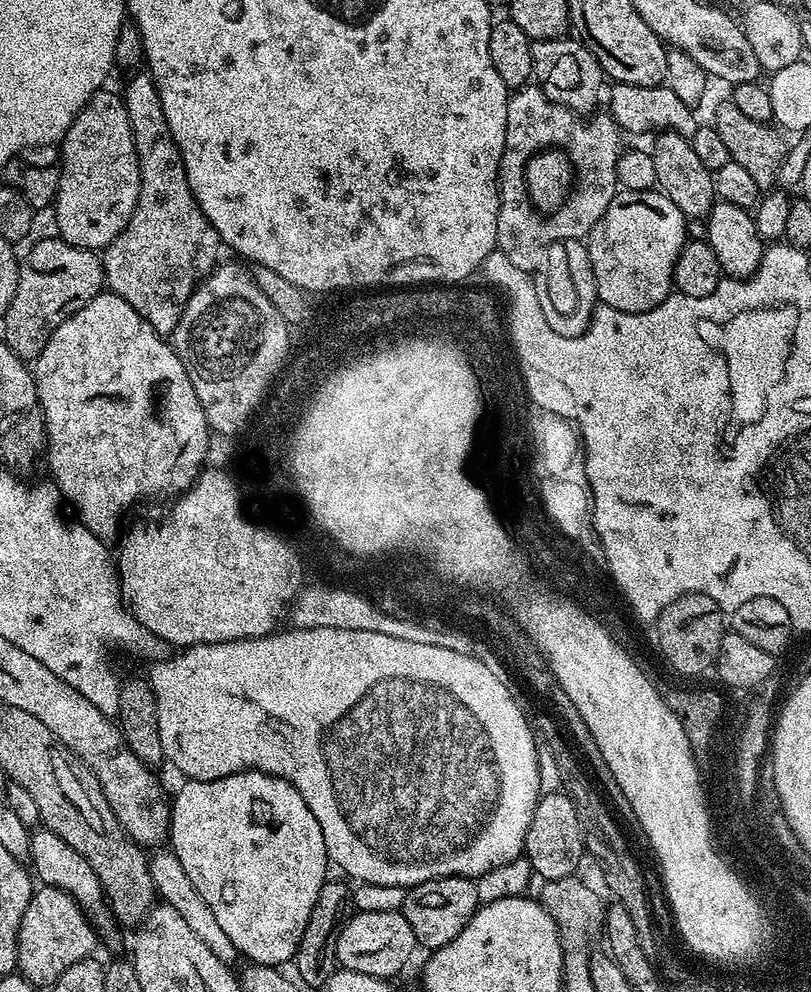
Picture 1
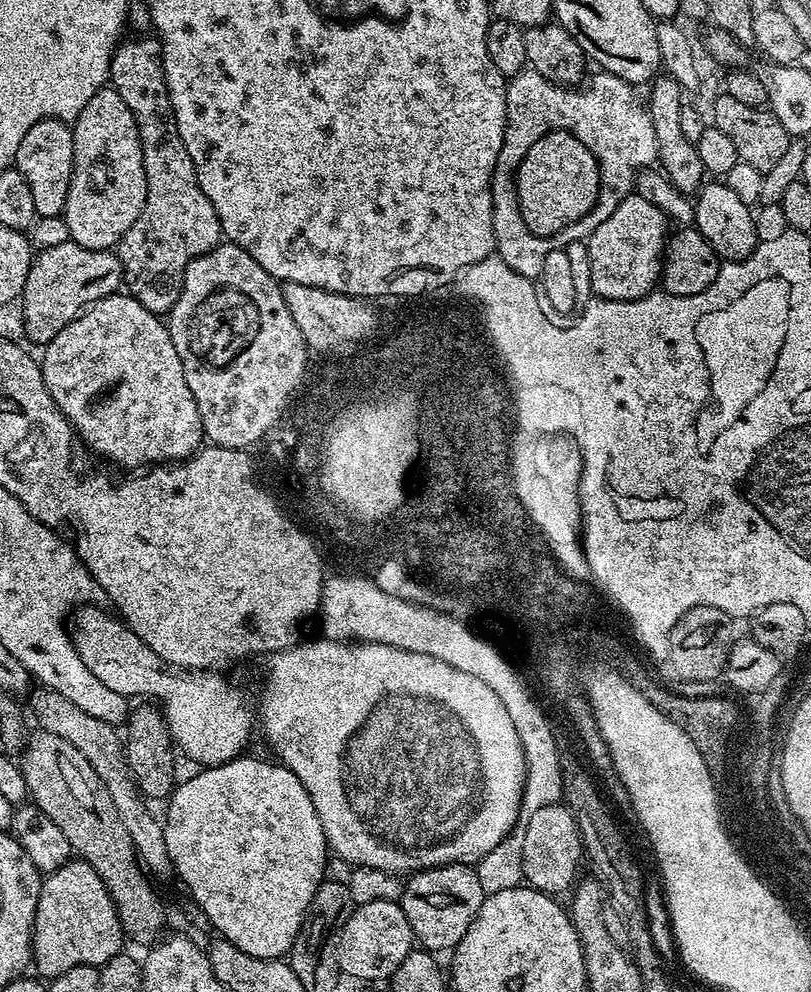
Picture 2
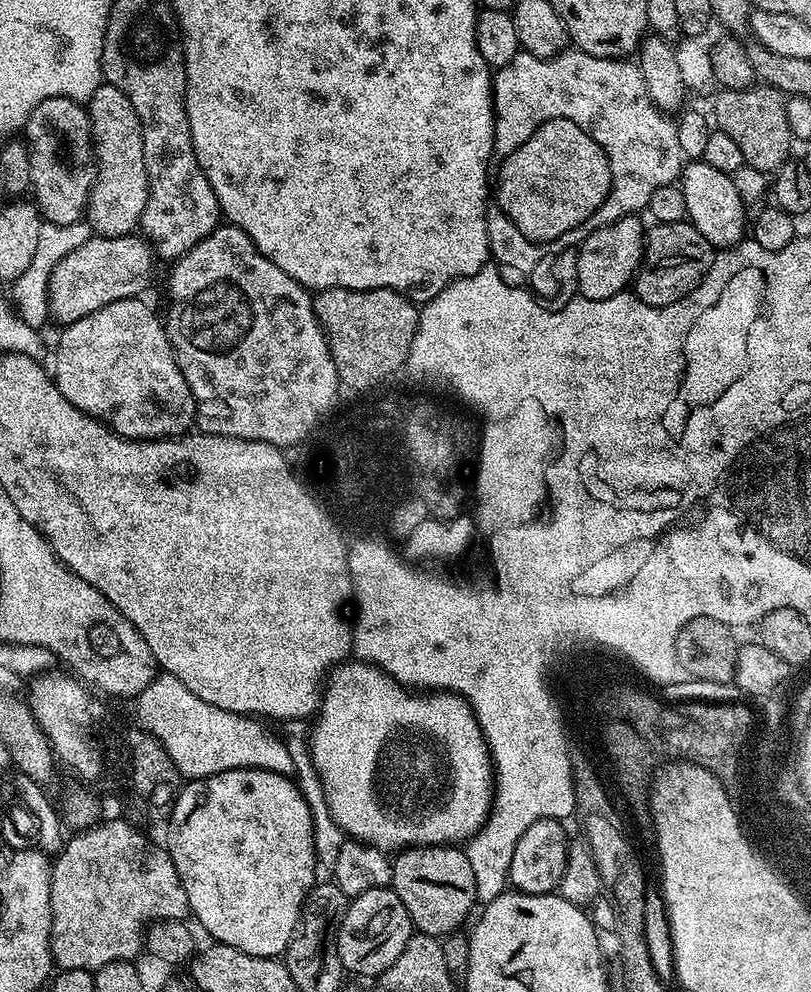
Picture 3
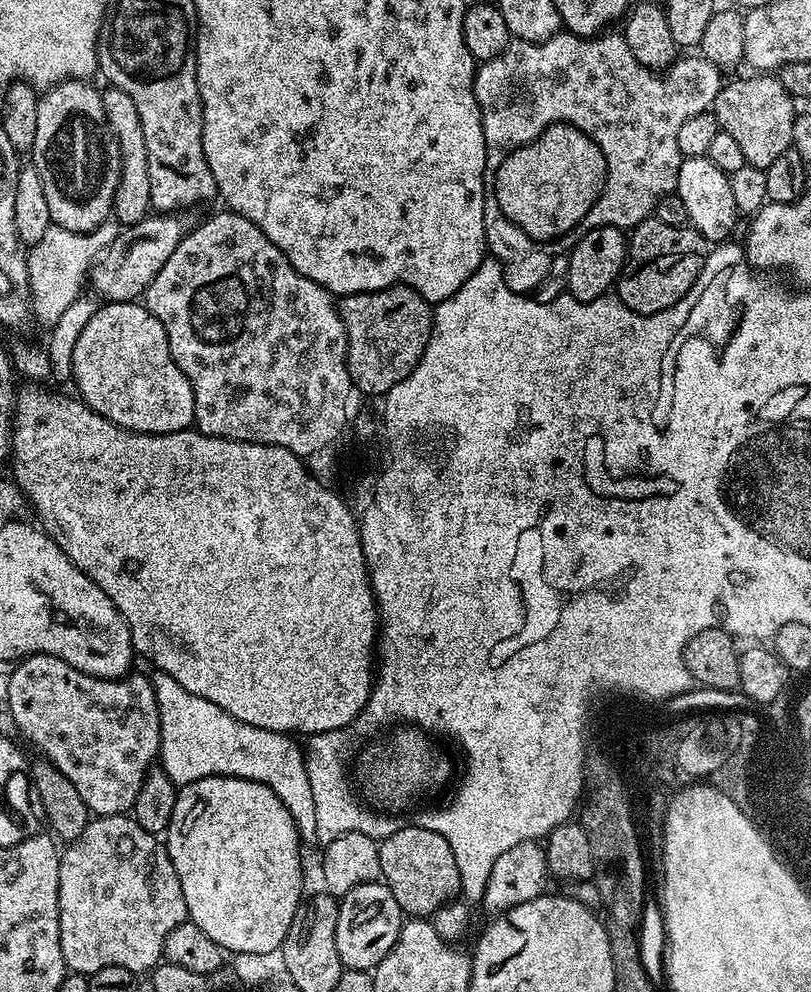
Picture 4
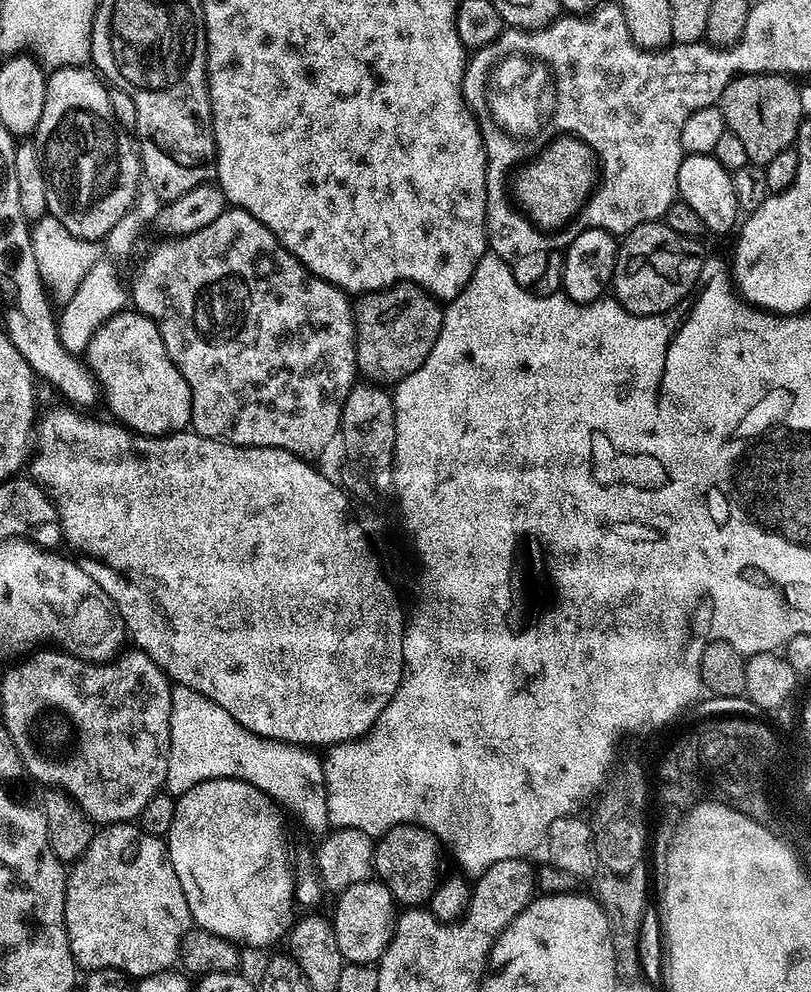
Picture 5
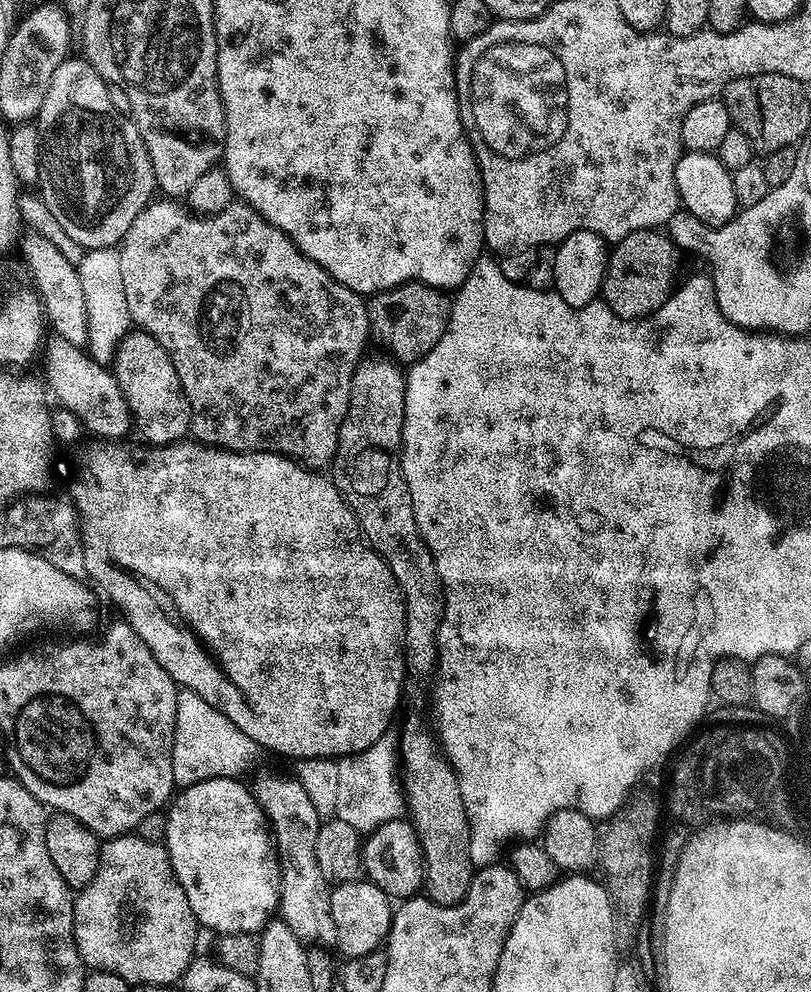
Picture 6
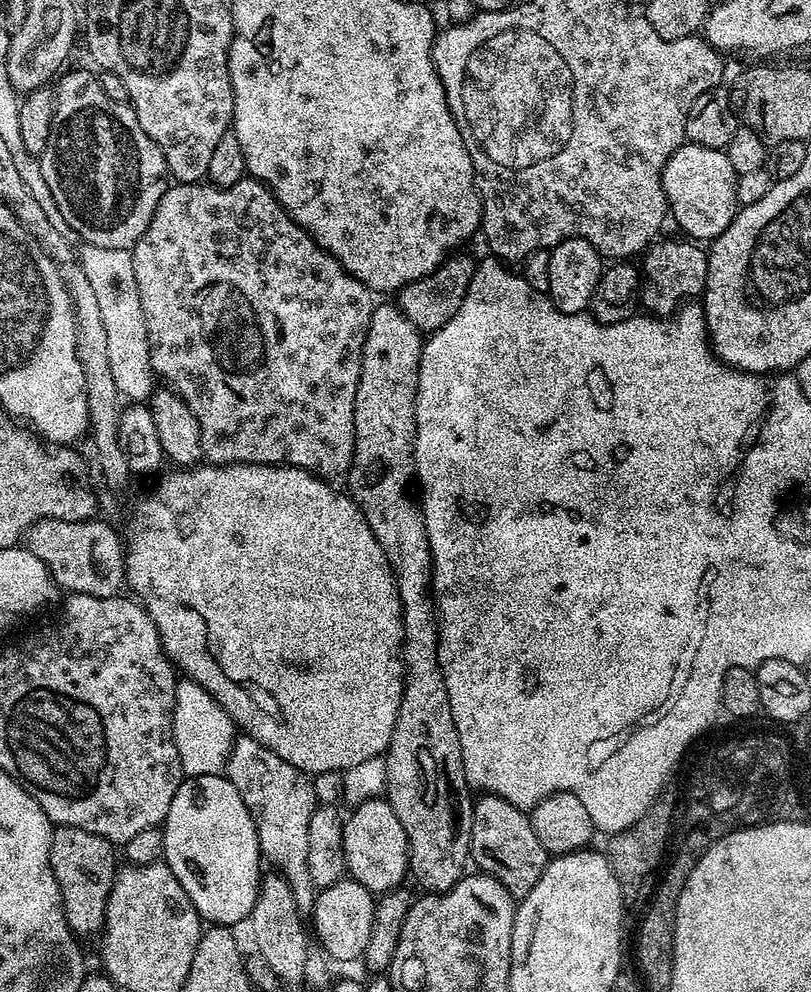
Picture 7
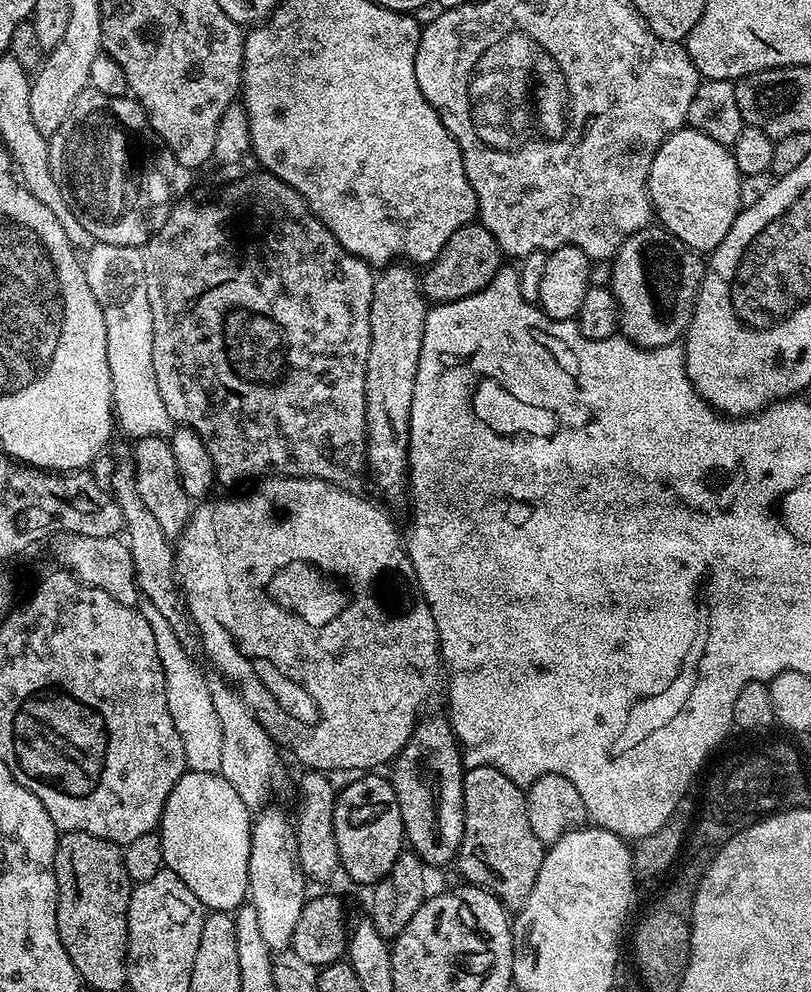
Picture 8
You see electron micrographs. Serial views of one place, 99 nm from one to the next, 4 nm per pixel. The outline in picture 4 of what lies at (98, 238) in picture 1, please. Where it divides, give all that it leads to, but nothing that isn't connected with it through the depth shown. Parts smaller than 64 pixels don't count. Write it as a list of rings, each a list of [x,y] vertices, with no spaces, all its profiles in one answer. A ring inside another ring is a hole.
[[[111,86],[105,89],[102,92],[104,118],[107,127],[112,127],[112,132],[116,135],[116,144],[120,147],[120,181],[114,184],[112,206],[115,219],[121,225],[131,226],[145,219],[152,208],[146,138],[142,134],[142,118],[138,118],[138,106],[134,106],[134,98],[130,98],[130,94]]]

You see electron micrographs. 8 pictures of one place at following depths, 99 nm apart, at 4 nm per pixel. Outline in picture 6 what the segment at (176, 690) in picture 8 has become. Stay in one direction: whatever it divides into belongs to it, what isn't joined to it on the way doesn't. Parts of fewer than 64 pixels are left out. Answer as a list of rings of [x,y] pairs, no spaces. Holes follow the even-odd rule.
[[[187,690],[177,691],[176,721],[174,722],[174,742],[172,761],[174,762],[174,782],[180,788],[206,782],[214,778],[240,778],[252,759],[258,755],[254,741],[246,738],[222,710],[210,706],[206,698]]]

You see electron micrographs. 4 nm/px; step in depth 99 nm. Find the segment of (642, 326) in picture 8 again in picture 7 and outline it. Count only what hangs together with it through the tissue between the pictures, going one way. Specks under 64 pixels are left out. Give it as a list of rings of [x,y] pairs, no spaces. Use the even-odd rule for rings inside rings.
[[[688,238],[680,240],[657,239],[649,243],[643,253],[642,279],[640,282],[639,303],[644,303],[643,311],[654,316],[670,316],[683,304],[695,301],[706,286],[708,254],[699,243]]]

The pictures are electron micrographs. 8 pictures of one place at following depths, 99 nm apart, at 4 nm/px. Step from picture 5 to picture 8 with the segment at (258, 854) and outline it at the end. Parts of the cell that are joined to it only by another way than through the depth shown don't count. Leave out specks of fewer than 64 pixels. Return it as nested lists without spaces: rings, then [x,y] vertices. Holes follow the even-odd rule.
[[[185,770],[182,778],[178,778],[178,782],[174,786],[174,790],[170,790],[170,798],[166,798],[166,806],[164,813],[158,825],[158,835],[162,842],[162,854],[164,855],[164,863],[167,871],[178,874],[178,878],[182,878],[182,882],[186,882],[186,886],[190,886],[190,890],[194,894],[194,898],[198,898],[204,903],[208,912],[226,912],[235,913],[241,904],[249,899],[247,888],[247,863],[250,862],[250,844],[251,830],[253,823],[253,813],[246,806],[246,802],[242,802],[242,798],[238,798],[238,794],[234,791],[234,786],[230,786],[230,782],[226,782],[226,778],[222,778],[215,772],[194,772]]]

